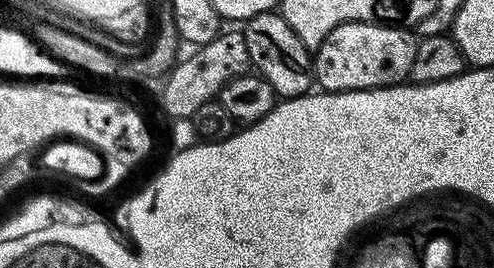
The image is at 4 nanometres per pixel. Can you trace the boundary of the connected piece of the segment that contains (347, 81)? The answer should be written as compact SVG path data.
M347 21L329 31L329 35L321 42L319 48L314 50L315 85L325 93L388 89L390 85L402 85L411 76L416 40L416 34L407 27L384 25L374 21Z

